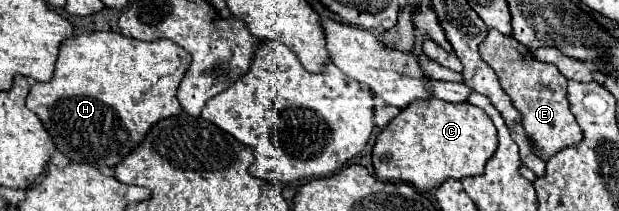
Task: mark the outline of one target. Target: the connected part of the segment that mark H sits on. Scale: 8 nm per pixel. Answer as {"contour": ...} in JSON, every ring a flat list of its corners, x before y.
{"contour":[[92,32,88,36,76,36,60,46,54,78,50,82,36,82,28,94,28,108,40,116,46,130,50,132,56,148,72,162,90,166,116,166,126,158,146,136,152,124,168,116,182,112,176,98,180,80,188,70,192,56,172,40,140,42,114,32]]}

